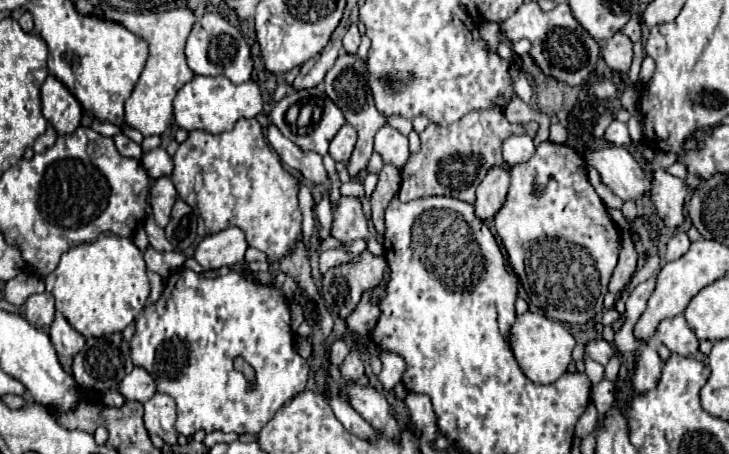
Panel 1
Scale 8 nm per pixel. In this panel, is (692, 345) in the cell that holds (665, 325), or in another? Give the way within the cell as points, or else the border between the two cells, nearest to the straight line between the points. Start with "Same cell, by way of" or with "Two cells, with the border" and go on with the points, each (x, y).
Same cell, by way of (693, 341)

